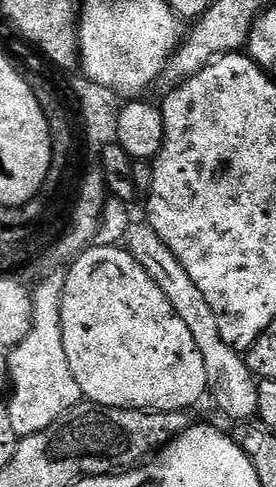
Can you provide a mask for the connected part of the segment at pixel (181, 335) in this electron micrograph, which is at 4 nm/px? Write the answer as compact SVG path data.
M89 246L71 260L72 268L64 275L64 292L62 293L62 345L66 345L66 361L70 363L70 371L81 386L83 398L90 403L103 407L117 407L131 411L183 411L187 412L200 398L208 395L206 381L206 365L202 365L202 353L198 353L198 345L194 345L194 337L190 337L190 329L186 329L182 317L174 313L174 305L166 301L166 293L154 285L150 273L134 261L134 257L123 246L101 247Z

